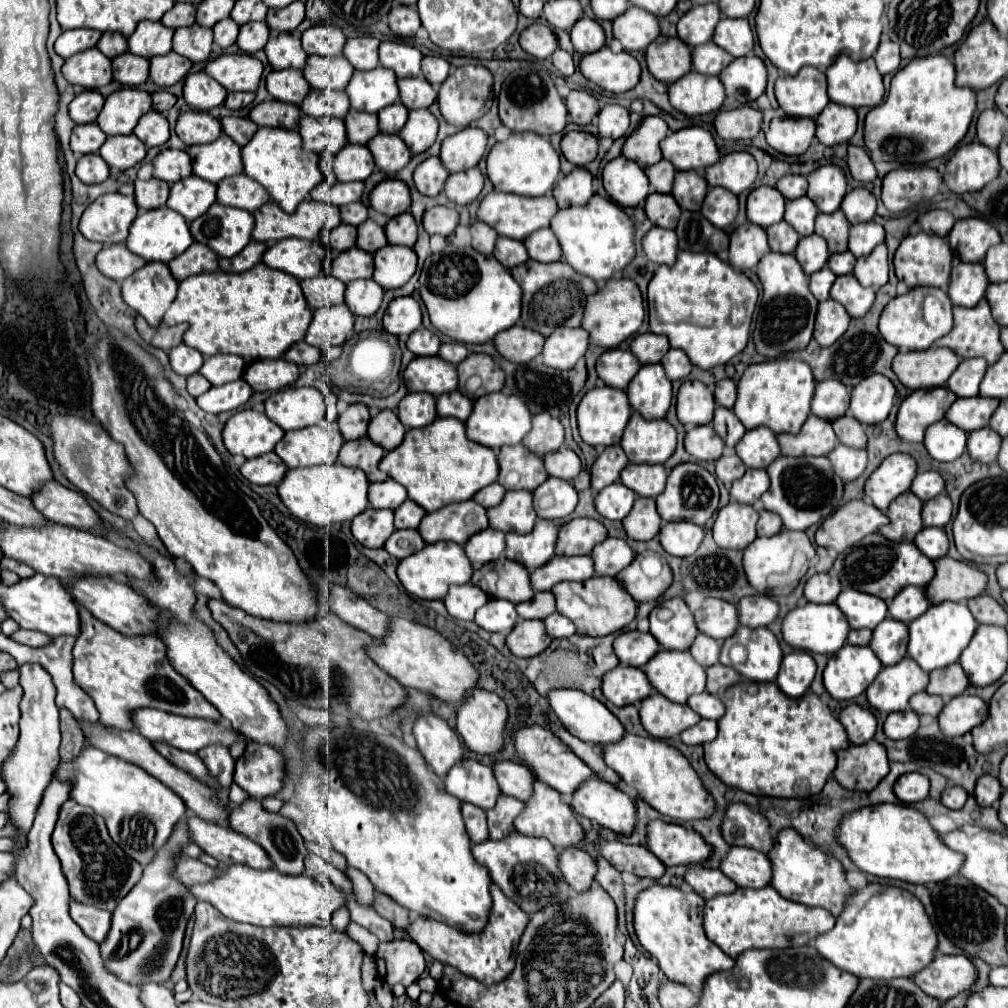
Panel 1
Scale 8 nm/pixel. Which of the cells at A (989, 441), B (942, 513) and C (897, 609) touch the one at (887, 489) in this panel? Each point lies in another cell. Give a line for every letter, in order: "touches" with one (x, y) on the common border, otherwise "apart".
A: apart
B: apart
C: apart

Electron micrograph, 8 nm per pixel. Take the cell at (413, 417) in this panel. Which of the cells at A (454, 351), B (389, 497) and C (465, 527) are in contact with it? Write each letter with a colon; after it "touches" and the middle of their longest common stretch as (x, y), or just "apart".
A: apart
B: apart
C: apart

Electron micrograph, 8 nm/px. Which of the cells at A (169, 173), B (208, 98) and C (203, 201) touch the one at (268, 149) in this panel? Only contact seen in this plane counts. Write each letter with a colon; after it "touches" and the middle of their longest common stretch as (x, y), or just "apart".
A: apart
B: apart
C: apart

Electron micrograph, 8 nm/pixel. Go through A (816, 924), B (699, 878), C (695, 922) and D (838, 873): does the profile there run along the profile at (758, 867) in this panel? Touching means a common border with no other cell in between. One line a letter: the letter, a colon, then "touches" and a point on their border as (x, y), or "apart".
A: touches (753, 887)
B: touches (728, 877)
C: apart
D: touches (770, 867)

